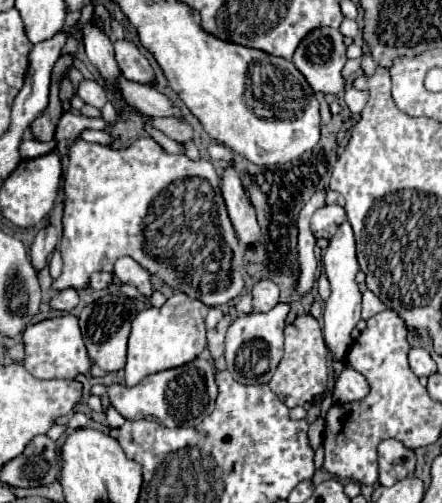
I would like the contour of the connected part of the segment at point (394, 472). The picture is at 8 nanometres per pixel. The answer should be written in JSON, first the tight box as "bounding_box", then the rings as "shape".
{"bounding_box":[377,439,415,487],"shape":[[[385,439],[377,447],[379,455],[379,483],[389,487],[399,479],[413,475],[415,471],[415,453],[407,449],[397,439]]]}

